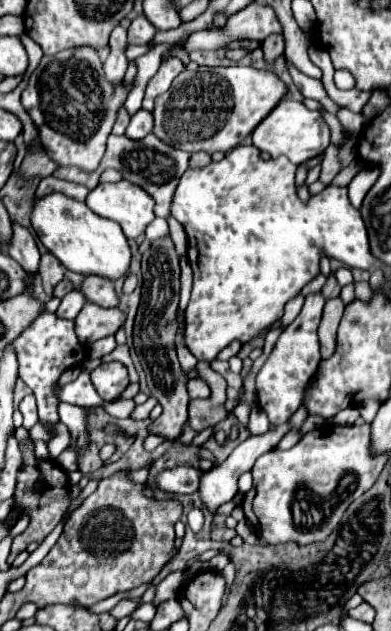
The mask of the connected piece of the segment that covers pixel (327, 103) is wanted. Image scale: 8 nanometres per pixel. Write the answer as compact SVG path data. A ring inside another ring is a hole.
M287 62L287 70L289 70L295 86L301 90L301 94L303 94L305 98L315 98L315 100L319 100L319 102L327 108L327 112L337 114L339 106L325 94L325 88L323 88L320 80L313 80L313 78L305 76L303 72L299 72L299 70L297 70L293 64L289 64L289 62Z

